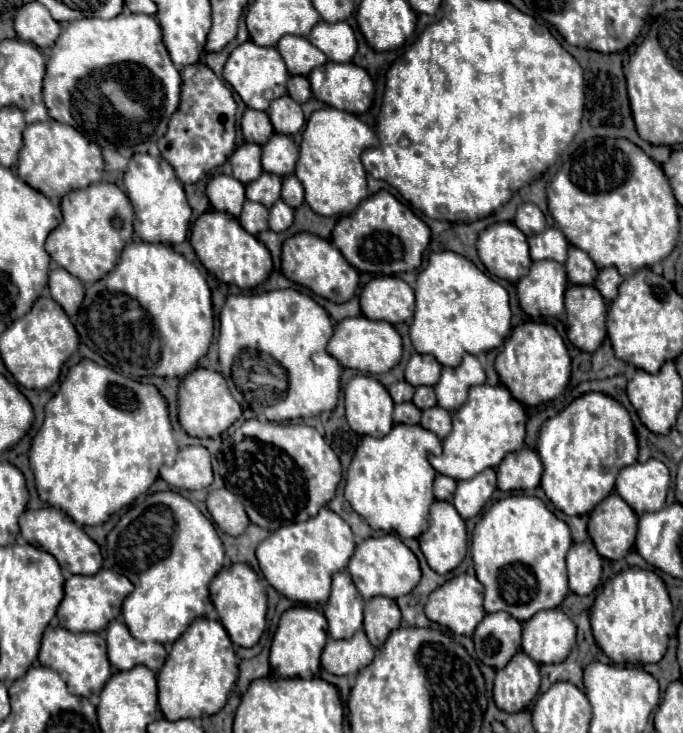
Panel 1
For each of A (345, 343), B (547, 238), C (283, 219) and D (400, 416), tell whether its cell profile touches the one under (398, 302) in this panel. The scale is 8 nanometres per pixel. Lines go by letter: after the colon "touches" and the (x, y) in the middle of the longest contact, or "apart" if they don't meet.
A: touches (377, 320)
B: apart
C: apart
D: apart

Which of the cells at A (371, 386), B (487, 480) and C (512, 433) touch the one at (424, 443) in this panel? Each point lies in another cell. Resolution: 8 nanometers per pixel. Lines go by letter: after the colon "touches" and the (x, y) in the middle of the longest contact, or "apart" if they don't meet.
A: touches (378, 436)
B: apart
C: touches (431, 464)

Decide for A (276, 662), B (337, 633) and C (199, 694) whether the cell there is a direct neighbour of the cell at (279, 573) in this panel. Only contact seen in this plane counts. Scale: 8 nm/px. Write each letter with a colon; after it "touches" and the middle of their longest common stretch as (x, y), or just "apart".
A: touches (307, 604)
B: touches (330, 585)
C: apart

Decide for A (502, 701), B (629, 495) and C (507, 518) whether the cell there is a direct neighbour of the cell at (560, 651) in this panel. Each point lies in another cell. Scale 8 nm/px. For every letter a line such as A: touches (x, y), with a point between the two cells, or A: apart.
A: touches (530, 657)
B: apart
C: touches (540, 611)

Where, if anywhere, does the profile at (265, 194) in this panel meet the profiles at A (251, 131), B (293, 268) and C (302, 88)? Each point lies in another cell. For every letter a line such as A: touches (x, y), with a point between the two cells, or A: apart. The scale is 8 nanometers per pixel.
A: apart
B: apart
C: apart

